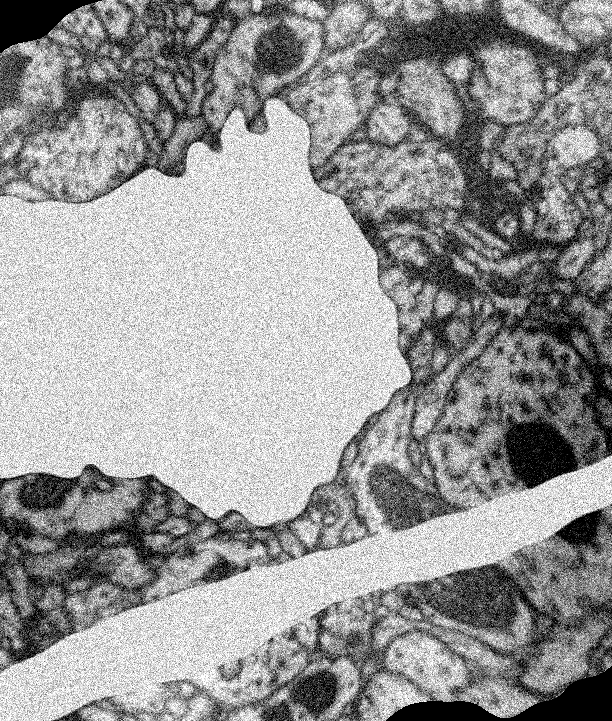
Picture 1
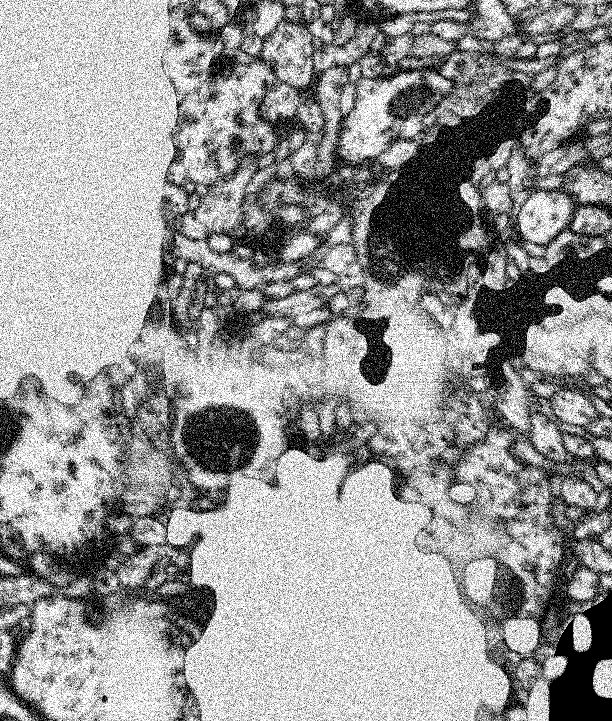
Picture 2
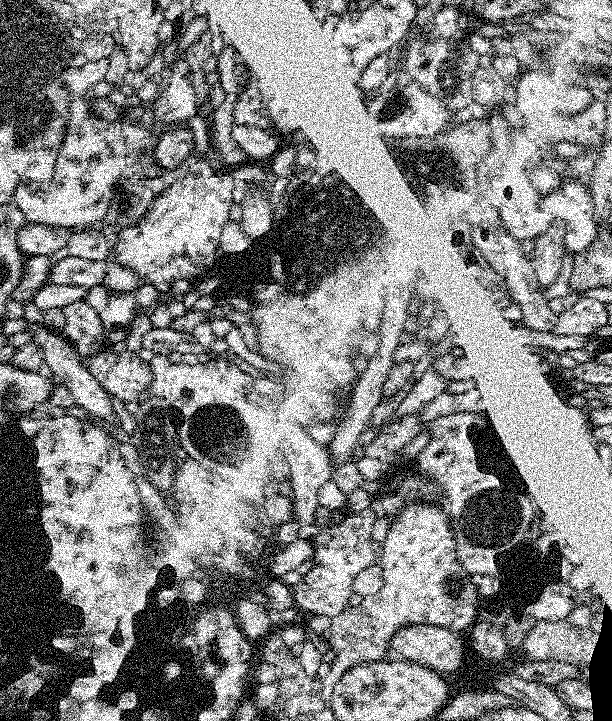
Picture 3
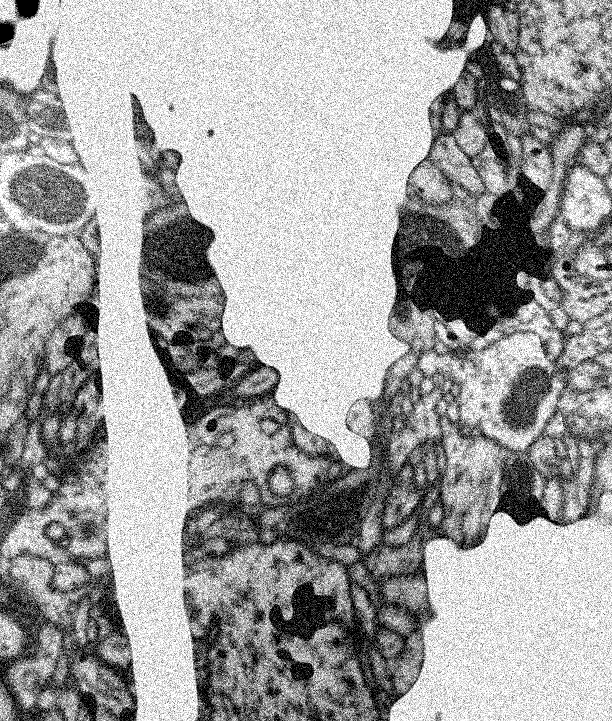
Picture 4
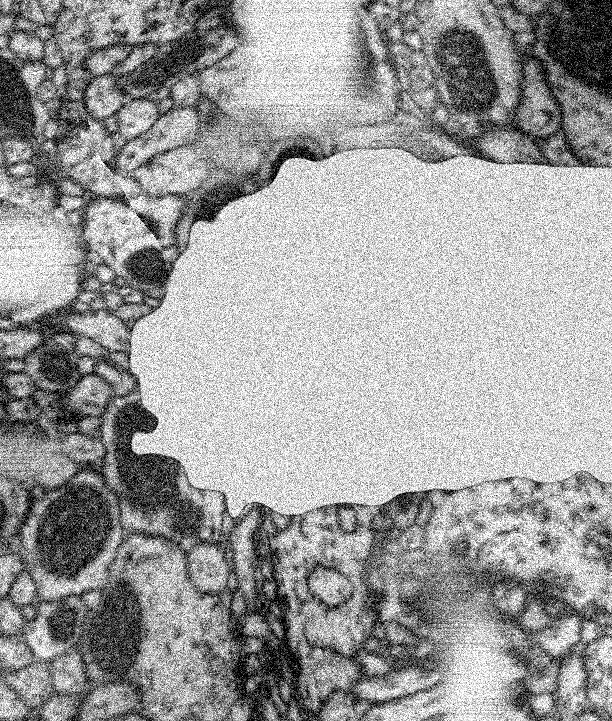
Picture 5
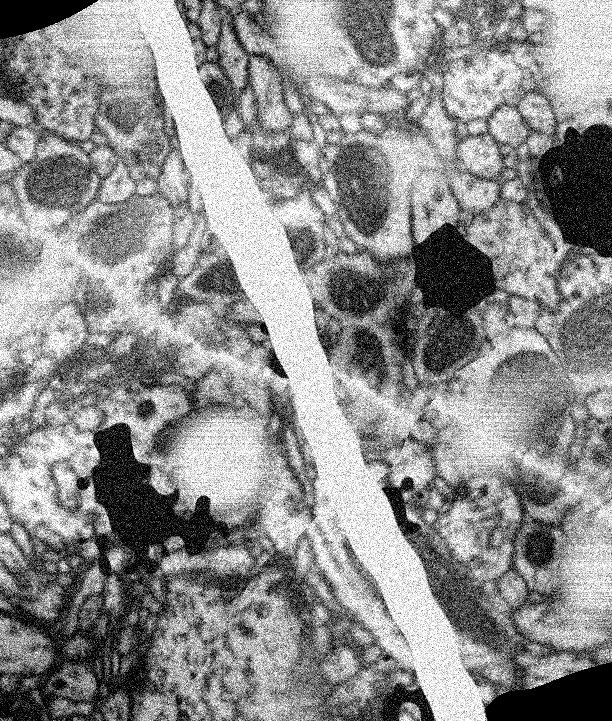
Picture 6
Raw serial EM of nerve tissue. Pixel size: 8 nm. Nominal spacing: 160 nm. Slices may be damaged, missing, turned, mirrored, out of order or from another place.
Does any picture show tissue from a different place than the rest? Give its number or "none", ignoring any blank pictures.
none

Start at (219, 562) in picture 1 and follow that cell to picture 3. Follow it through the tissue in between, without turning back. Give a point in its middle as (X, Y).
(102, 176)

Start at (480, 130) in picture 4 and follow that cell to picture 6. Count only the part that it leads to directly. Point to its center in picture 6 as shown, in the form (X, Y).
(480, 154)

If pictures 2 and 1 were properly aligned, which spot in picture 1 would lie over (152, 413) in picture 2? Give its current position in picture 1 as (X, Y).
(417, 372)

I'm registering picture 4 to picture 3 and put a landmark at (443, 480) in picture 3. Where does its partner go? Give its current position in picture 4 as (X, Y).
(182, 237)

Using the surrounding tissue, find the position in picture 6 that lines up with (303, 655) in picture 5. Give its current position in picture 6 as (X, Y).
(18, 466)

